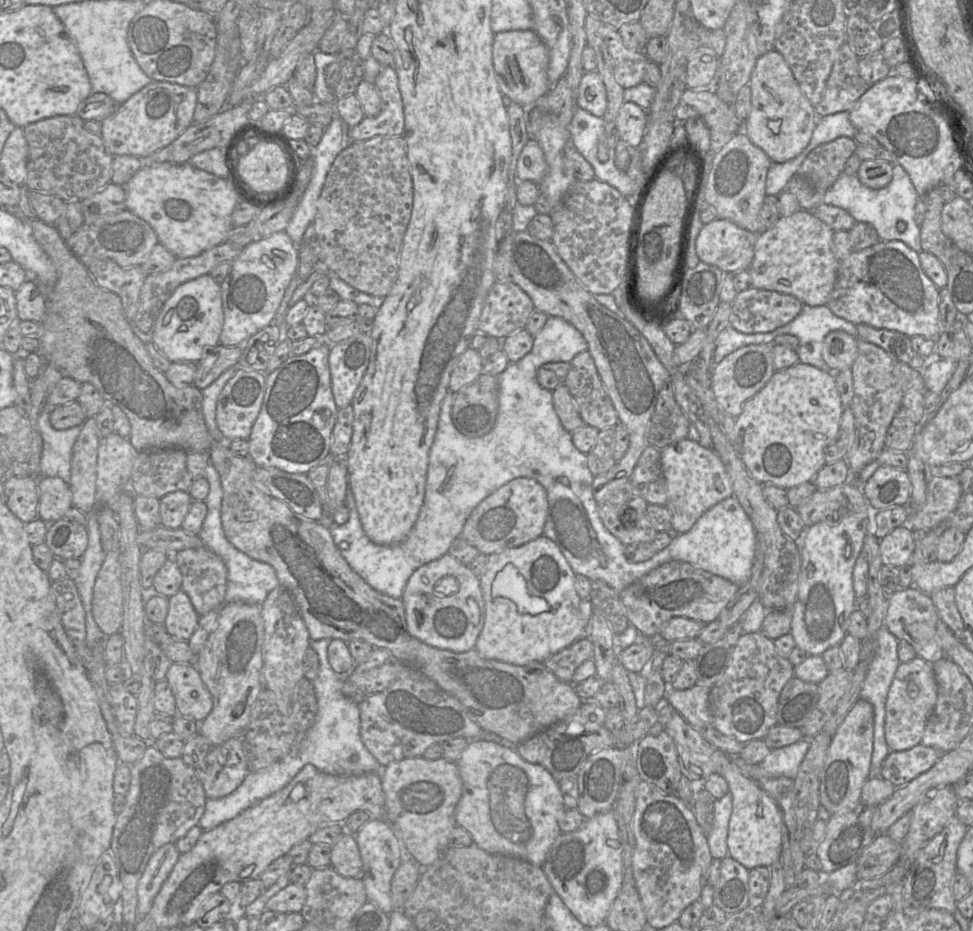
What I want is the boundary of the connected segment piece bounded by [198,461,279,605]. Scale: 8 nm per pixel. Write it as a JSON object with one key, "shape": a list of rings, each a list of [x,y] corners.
{"shape":[[[208,461],[206,466],[204,477],[209,482],[209,494],[205,499],[207,515],[198,536],[203,541],[204,546],[218,555],[227,567],[228,573],[225,603],[244,602],[262,605],[268,594],[279,585],[276,572],[269,564],[252,559],[245,553],[237,550],[228,541],[221,522],[221,507],[223,499],[222,483],[218,471],[210,461]]]}

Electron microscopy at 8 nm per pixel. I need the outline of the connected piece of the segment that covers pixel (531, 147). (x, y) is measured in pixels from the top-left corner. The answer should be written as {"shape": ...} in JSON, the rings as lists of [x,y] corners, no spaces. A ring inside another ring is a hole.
{"shape":[[[529,139],[518,157],[516,166],[518,181],[529,180],[539,183],[546,175],[547,169],[542,148],[535,140]]]}

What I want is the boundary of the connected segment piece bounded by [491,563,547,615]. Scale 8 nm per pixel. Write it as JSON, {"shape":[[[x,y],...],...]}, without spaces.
{"shape":[[[511,563],[500,570],[491,588],[493,597],[505,597],[512,600],[520,613],[537,615],[547,609],[547,602],[542,597],[531,596],[524,577]]]}

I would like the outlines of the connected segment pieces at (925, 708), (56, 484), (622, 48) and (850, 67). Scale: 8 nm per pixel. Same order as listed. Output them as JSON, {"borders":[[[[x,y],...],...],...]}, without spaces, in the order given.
{"borders":[[[[919,656],[899,664],[886,701],[885,738],[891,751],[904,751],[921,744],[937,698],[938,684],[932,664]]],[[[59,477],[38,479],[38,516],[45,522],[56,522],[73,506],[70,486]]],[[[602,23],[598,31],[613,59],[614,77],[617,83],[626,89],[643,82],[646,65],[650,61],[644,50],[627,48],[619,31],[608,24]]],[[[845,40],[834,61],[820,102],[814,106],[819,116],[850,112],[870,87],[858,71],[859,57]]]]}

